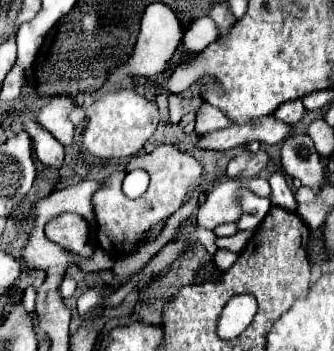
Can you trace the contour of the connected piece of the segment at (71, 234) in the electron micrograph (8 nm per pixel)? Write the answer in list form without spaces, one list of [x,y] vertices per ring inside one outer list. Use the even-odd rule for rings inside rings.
[[[62,213],[50,219],[46,223],[46,237],[78,257],[92,257],[96,251],[88,239],[88,223],[74,213]]]

